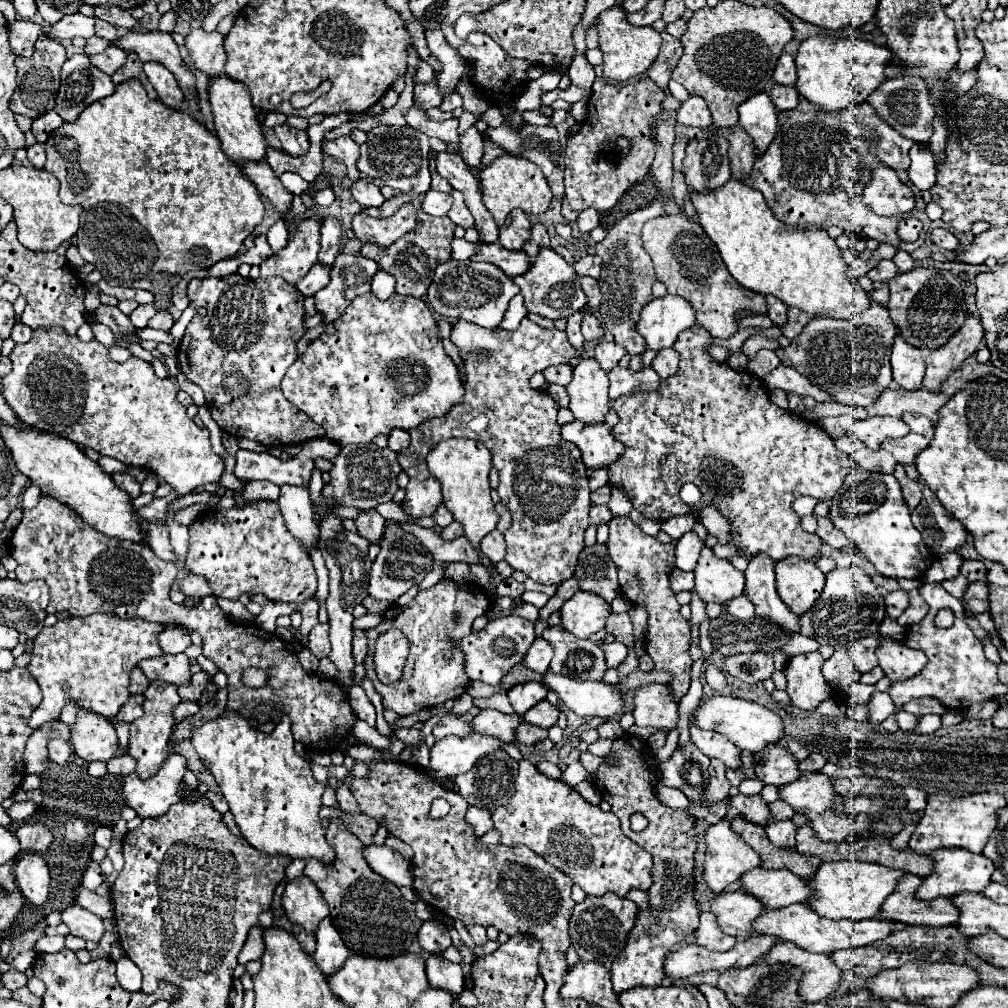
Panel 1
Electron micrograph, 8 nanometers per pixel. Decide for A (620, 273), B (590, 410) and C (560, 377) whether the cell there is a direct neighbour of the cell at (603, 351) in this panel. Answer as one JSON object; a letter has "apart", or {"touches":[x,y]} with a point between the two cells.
{"A":{"touches":[617,341]},"B":{"touches":[599,364]},"C":"apart"}

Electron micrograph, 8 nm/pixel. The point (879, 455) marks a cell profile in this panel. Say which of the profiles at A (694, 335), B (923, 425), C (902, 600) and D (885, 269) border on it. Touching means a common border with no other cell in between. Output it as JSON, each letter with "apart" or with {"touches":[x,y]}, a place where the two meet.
{"A":{"touches":[854,462]},"B":"apart","C":"apart","D":"apart"}

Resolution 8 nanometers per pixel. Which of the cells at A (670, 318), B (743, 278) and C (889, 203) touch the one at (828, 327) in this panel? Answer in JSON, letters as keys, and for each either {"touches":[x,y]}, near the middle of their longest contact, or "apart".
{"A":"apart","B":{"touches":[842,317]},"C":"apart"}

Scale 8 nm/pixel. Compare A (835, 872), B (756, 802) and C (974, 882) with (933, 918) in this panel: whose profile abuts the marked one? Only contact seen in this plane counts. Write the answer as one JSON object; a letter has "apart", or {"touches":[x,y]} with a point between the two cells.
{"A":{"touches":[889,895]},"B":"apart","C":{"touches":[927,900]}}

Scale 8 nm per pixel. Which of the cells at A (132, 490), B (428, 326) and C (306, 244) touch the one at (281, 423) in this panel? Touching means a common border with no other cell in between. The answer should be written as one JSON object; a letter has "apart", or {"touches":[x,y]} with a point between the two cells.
{"A":"apart","B":{"touches":[294,404]},"C":{"touches":[280,277]}}

